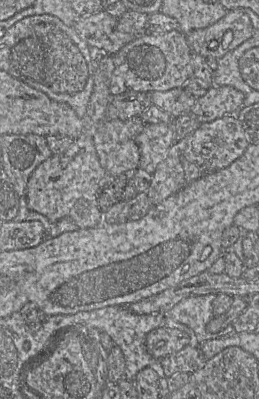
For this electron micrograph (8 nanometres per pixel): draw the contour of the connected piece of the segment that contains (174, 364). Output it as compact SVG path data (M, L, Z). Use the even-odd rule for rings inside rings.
M165 317L164 326L176 328L188 333L190 336L190 345L186 346L179 352L157 360L161 366L161 371L166 378L175 373L186 372L192 374L202 368L207 358L202 353L200 347L195 344L195 335L187 326L178 323L170 317Z

